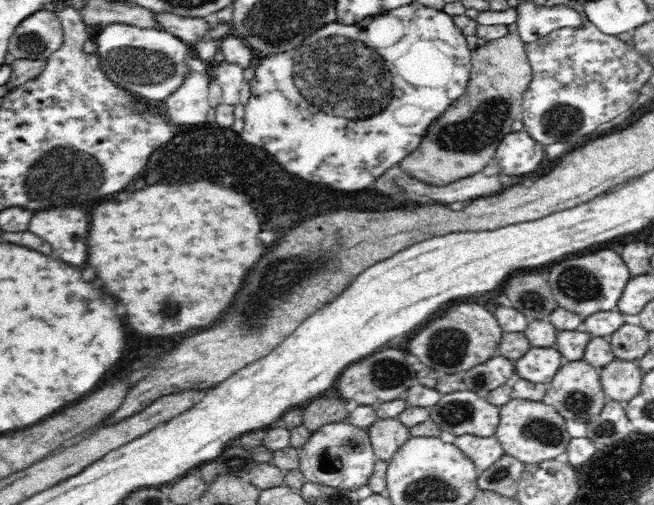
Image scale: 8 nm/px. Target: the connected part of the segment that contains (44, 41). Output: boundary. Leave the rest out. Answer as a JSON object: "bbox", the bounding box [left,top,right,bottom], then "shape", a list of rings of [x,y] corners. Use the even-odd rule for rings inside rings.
{"bbox":[6,10,63,63],"shape":[[[40,10],[30,14],[11,36],[6,63],[16,62],[16,59],[47,58],[62,46],[63,40],[63,26],[54,11]]]}

